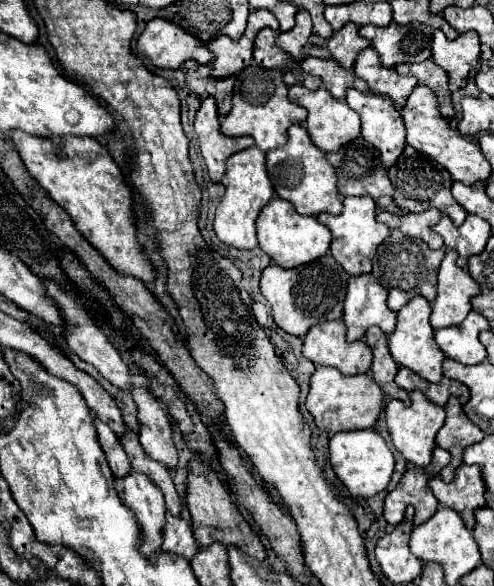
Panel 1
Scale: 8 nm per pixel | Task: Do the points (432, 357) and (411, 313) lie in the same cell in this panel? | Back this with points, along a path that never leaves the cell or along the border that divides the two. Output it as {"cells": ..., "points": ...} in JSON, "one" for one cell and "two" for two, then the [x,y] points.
{"cells":"one","points":[[424,339]]}

